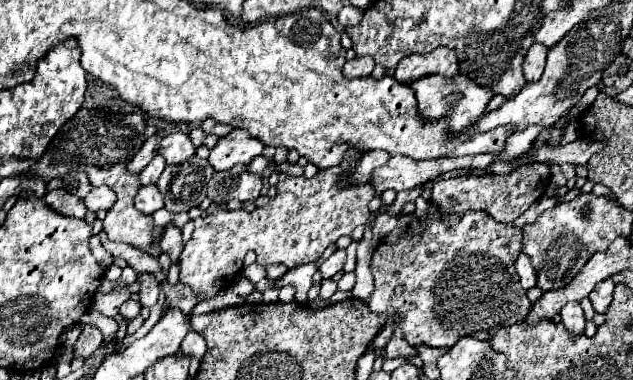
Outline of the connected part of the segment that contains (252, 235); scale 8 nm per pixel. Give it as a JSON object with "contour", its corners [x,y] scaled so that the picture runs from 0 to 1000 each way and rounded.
{"contour":[[[548,397],[539,434],[507,445],[498,466],[476,476],[476,466],[441,461],[441,513],[425,539],[400,561],[359,555],[349,539],[336,566],[308,576],[305,624],[292,639],[286,666],[286,745],[299,750],[314,792],[343,776],[343,766],[365,750],[365,729],[384,708],[390,661],[403,661],[406,692],[431,697],[450,692],[457,708],[501,687],[510,661],[539,618],[555,618],[564,592],[583,582],[583,529],[596,513],[586,487],[536,492],[536,461],[564,429],[567,403]]]}

